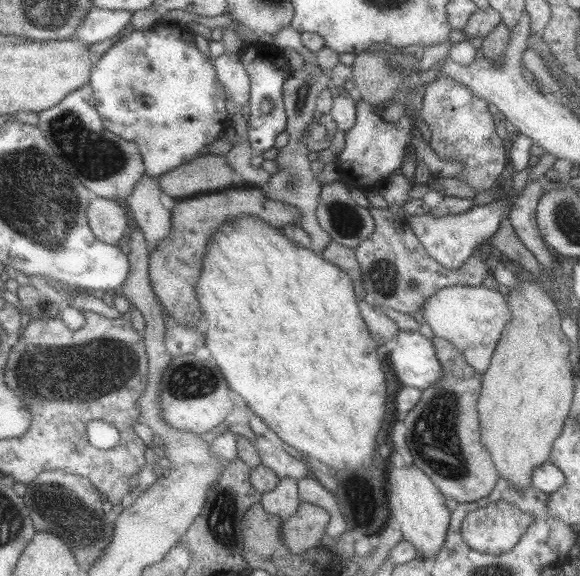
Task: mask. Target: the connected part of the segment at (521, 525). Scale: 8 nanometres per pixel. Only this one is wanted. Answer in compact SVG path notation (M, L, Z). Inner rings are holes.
M500 499L468 514L462 525L462 536L468 546L484 554L504 554L518 544L521 536L536 519L536 515L514 509L508 501Z

